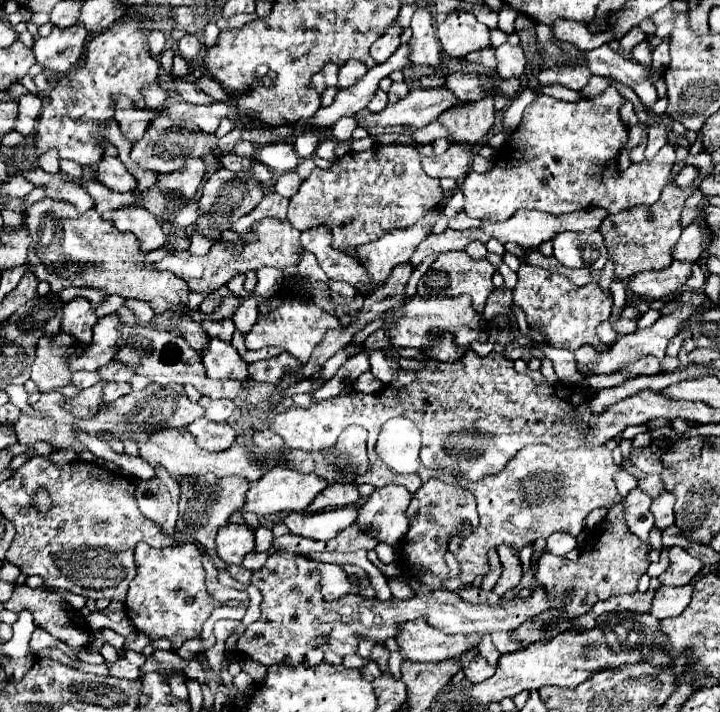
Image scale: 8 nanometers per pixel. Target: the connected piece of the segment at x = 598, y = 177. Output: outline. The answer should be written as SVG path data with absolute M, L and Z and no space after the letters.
M608 87L602 95L566 103L540 95L526 107L522 123L508 137L488 173L470 171L460 185L464 193L464 213L476 219L504 221L518 209L536 209L562 215L586 207L602 207L610 215L636 205L652 205L662 187L672 181L676 151L668 143L651 161L632 165L624 173L618 169L618 155L628 141L628 127L620 119L624 95Z

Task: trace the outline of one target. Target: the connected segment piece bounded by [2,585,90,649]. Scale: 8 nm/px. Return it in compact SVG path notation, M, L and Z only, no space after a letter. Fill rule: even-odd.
M14 585L14 593L8 601L2 603L4 609L8 611L14 611L14 613L20 613L20 611L30 611L34 615L34 625L36 627L42 627L44 631L48 631L54 639L66 643L68 647L72 649L84 649L90 645L90 629L86 625L86 621L78 615L74 615L70 611L70 603L60 597L56 591L50 591L46 587L38 587L38 589L32 589L28 585Z

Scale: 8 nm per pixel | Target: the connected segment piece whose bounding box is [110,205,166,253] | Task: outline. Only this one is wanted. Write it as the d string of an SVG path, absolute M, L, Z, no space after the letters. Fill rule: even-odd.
M136 205L120 207L110 213L110 221L120 231L132 231L142 241L140 249L144 253L150 253L150 251L162 247L166 241L158 219L144 207L136 207Z

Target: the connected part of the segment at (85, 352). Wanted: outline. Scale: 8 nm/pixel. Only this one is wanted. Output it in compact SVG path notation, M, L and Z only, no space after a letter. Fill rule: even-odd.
M106 315L98 319L92 331L92 341L88 345L82 345L80 341L74 343L78 353L70 355L68 359L70 371L94 371L102 365L108 365L116 353L114 345L118 341L118 325L120 319L116 315Z

